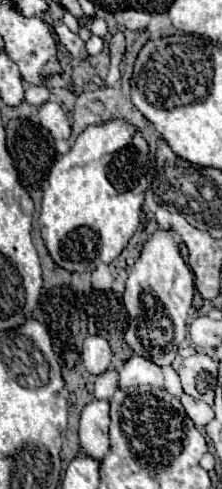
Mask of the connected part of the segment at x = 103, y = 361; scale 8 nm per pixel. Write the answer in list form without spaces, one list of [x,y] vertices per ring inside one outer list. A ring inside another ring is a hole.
[[[91,335],[85,339],[81,357],[83,357],[85,369],[93,375],[101,375],[103,371],[107,371],[113,361],[113,353],[111,353],[107,339],[103,339],[99,335]]]

